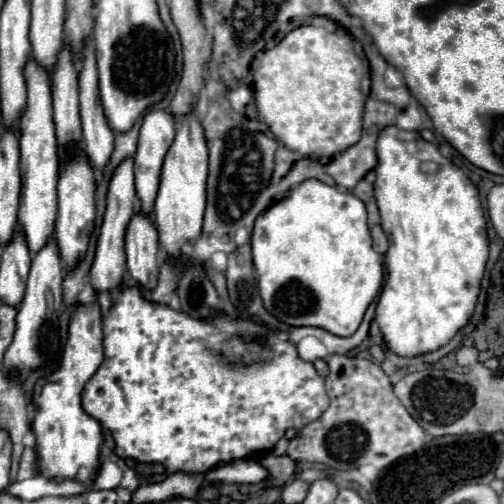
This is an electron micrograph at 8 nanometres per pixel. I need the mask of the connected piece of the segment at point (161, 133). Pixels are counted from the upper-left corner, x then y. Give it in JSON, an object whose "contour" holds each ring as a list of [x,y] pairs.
{"contour":[[[153,109],[143,117],[143,125],[141,125],[141,133],[139,133],[139,147],[135,151],[135,189],[137,189],[137,197],[141,201],[141,213],[153,211],[153,201],[155,201],[157,189],[159,189],[163,157],[173,143],[175,127],[177,127],[177,119],[169,109]]]}

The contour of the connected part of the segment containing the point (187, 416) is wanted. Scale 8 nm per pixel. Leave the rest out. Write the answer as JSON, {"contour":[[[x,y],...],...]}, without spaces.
{"contour":[[[139,287],[121,289],[119,297],[111,303],[109,313],[103,317],[103,353],[105,353],[105,359],[103,359],[101,367],[87,381],[87,385],[81,393],[83,411],[87,415],[91,415],[93,419],[97,419],[105,429],[111,431],[111,435],[115,439],[115,453],[121,459],[135,459],[139,463],[161,463],[161,465],[165,465],[169,475],[173,475],[177,471],[183,471],[187,475],[207,473],[209,469],[217,467],[219,463],[229,463],[233,459],[247,459],[247,457],[253,457],[257,453],[271,451],[275,447],[275,443],[285,435],[287,429],[305,427],[307,423],[315,421],[329,407],[325,383],[317,375],[313,363],[303,361],[297,355],[295,345],[279,339],[273,329],[263,327],[251,319],[231,319],[223,311],[217,311],[215,317],[211,315],[207,319],[197,321],[195,317],[187,315],[185,311],[175,311],[169,305],[147,301]]]}

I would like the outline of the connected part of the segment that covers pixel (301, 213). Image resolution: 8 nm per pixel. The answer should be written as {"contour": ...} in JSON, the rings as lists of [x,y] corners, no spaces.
{"contour":[[[317,179],[303,181],[291,189],[287,199],[281,199],[263,211],[255,221],[251,245],[265,309],[293,327],[313,325],[327,329],[333,335],[349,337],[357,331],[357,325],[361,325],[365,309],[379,295],[383,285],[383,257],[371,245],[363,201]]]}

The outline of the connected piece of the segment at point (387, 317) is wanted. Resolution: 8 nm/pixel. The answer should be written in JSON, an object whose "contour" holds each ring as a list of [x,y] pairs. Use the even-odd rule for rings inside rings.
{"contour":[[[389,125],[379,133],[376,151],[379,163],[375,167],[375,201],[381,213],[381,227],[389,239],[389,251],[385,257],[387,281],[379,295],[375,321],[379,323],[383,339],[393,353],[401,357],[415,357],[449,343],[469,321],[475,309],[481,277],[489,257],[485,213],[479,201],[479,191],[471,179],[417,131],[405,131]],[[425,161],[437,163],[439,171],[423,173],[421,165]]]}

